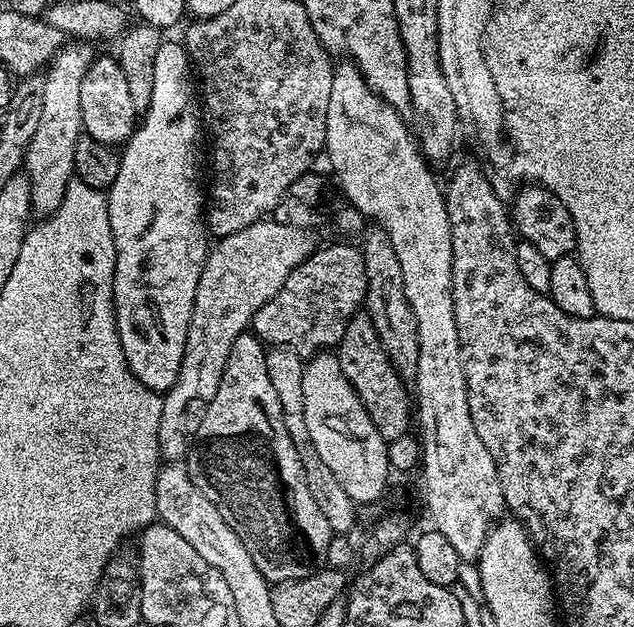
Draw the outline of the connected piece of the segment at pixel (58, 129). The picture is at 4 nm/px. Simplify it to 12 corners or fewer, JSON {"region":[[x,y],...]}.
{"region":[[67,42],[44,69],[24,175],[38,217],[59,210],[83,134],[79,86],[94,45]]}

